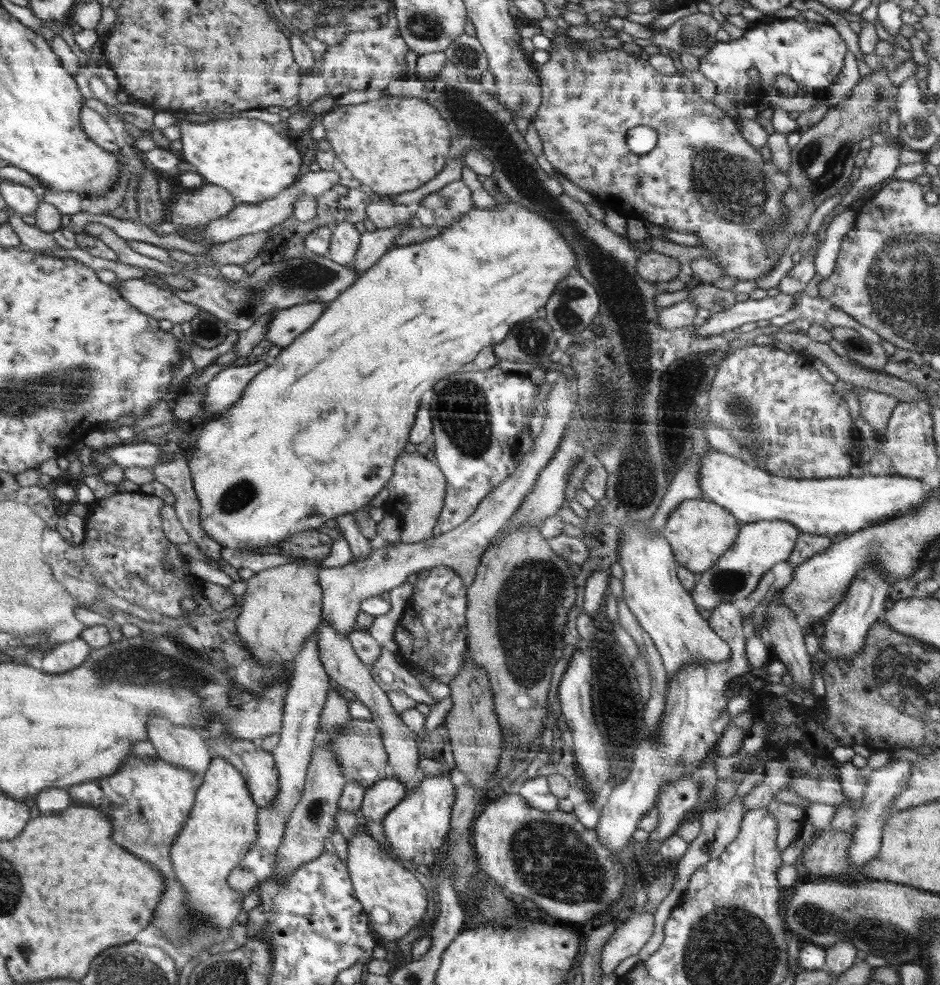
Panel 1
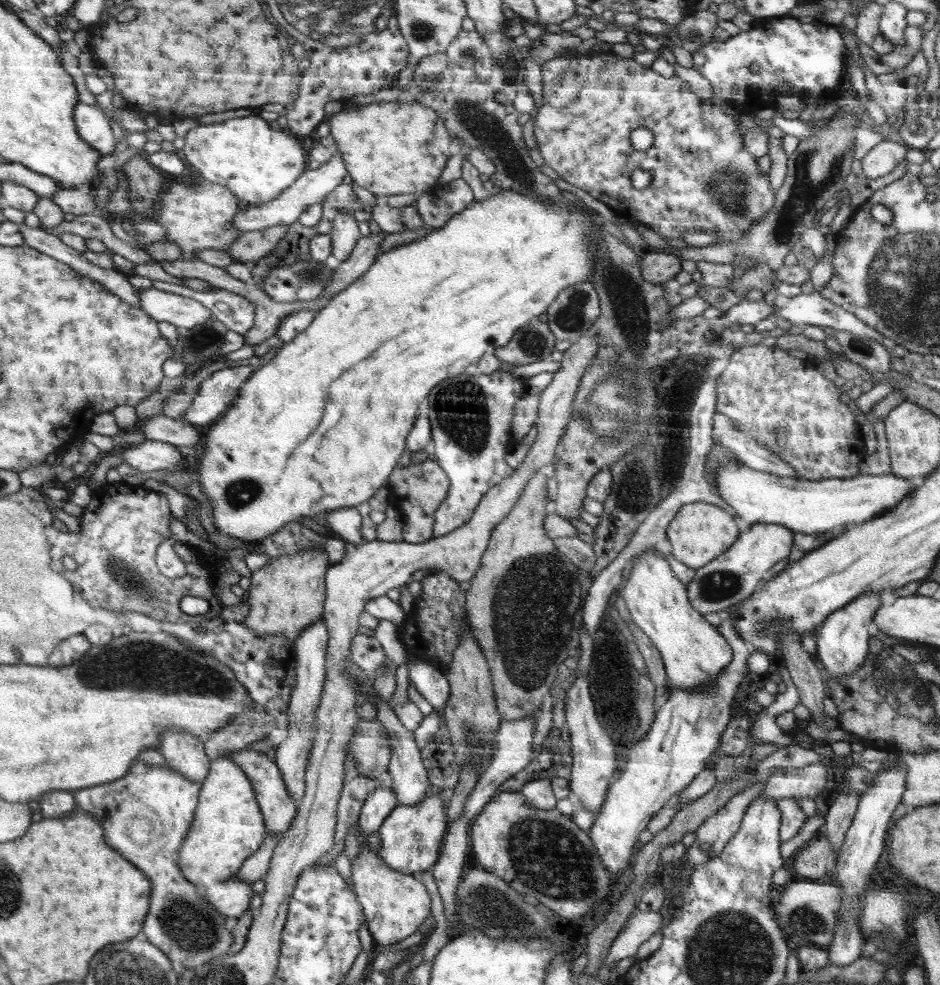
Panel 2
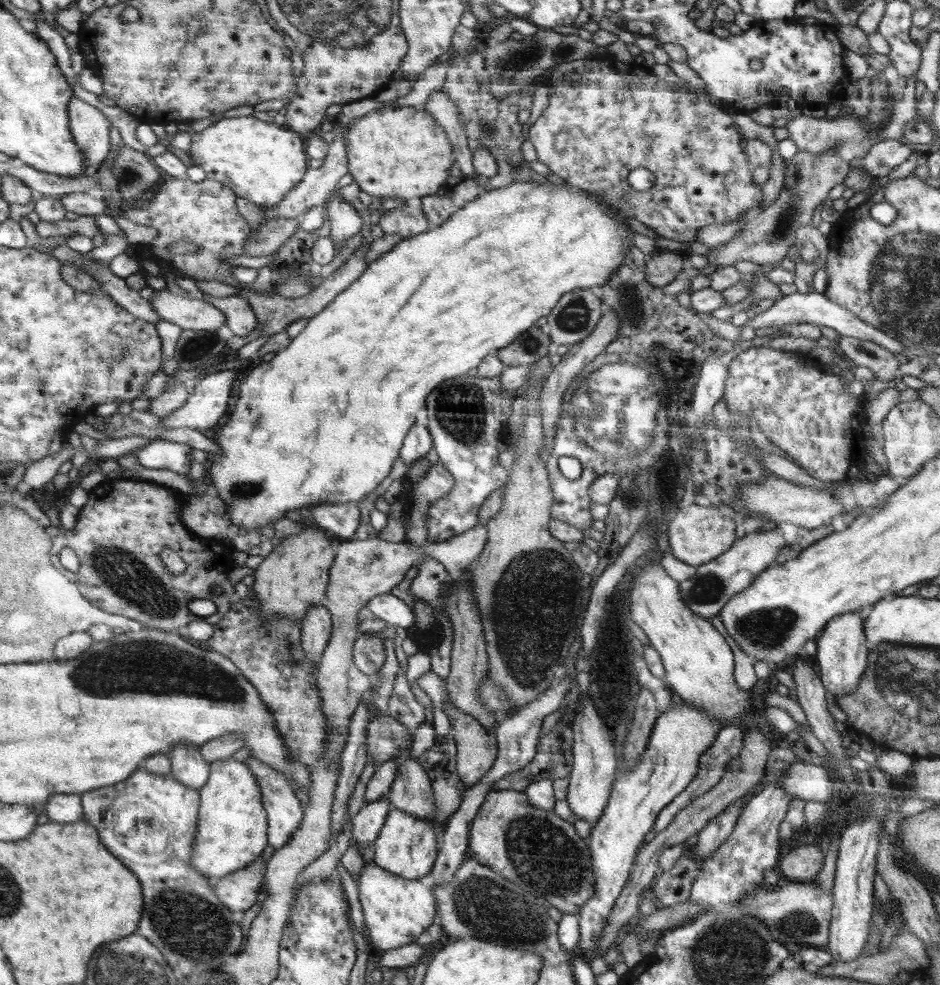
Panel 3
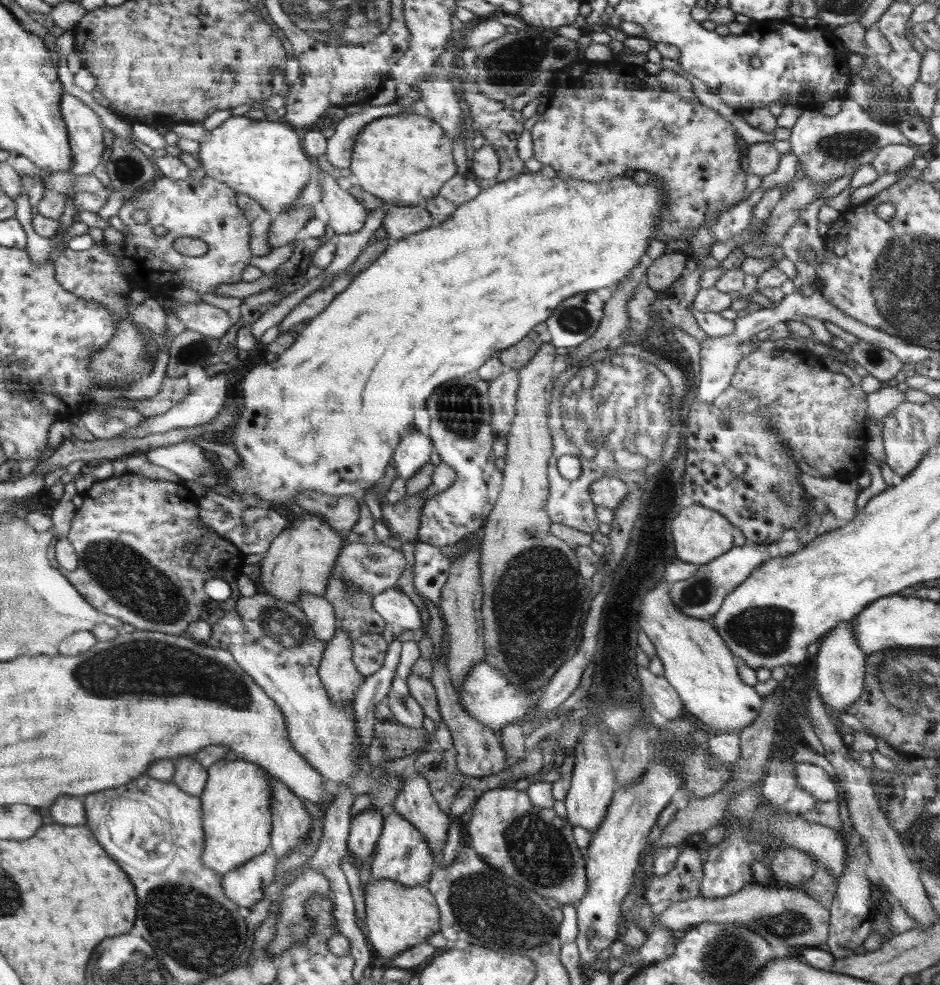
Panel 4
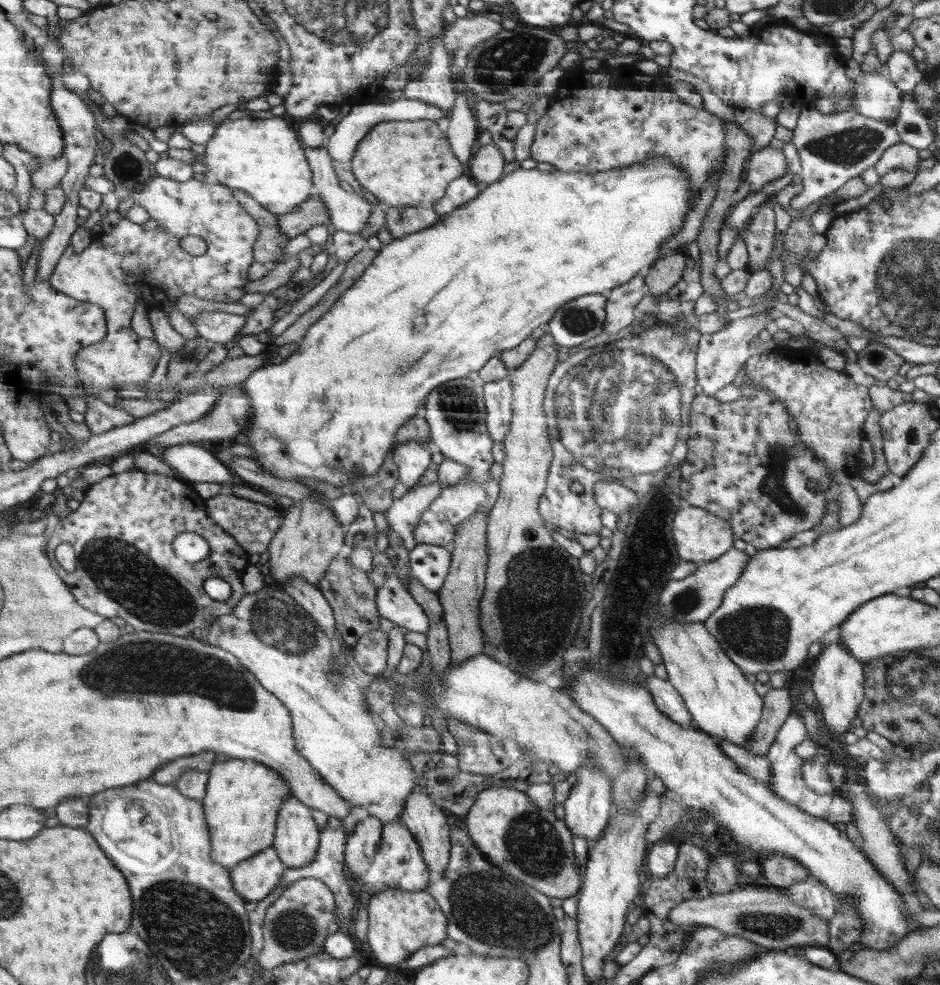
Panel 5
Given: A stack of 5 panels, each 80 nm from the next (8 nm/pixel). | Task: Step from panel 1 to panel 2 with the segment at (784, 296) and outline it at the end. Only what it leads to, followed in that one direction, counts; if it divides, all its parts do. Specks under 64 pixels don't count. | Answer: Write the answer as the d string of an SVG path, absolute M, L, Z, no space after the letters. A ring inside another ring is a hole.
M764 299L752 302L742 300L736 306L729 308L725 313L716 321L717 324L729 328L731 324L752 324L756 325L760 320L768 318L775 311L776 305L772 306Z

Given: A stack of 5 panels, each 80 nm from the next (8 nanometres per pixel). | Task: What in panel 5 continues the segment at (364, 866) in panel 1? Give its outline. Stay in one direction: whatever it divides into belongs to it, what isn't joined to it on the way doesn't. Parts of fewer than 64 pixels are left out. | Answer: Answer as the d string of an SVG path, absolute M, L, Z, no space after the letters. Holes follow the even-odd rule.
M384 889L374 893L368 902L369 925L367 950L378 964L387 969L398 968L418 949L428 945L440 945L447 938L447 918L439 903L427 890L405 891Z

